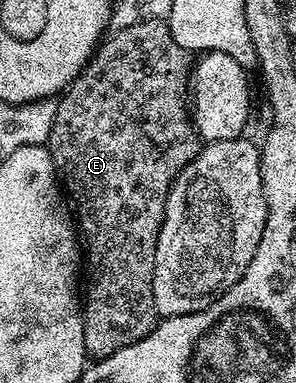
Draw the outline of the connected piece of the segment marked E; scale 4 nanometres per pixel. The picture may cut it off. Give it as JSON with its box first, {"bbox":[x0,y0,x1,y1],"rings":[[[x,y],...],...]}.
{"bbox":[46,19,201,360],"rings":[[[138,19],[133,25],[120,27],[114,32],[115,36],[104,38],[96,47],[91,60],[83,67],[66,91],[58,96],[53,117],[53,129],[49,129],[46,149],[51,155],[55,166],[56,176],[61,180],[62,190],[66,198],[73,204],[73,215],[77,220],[77,231],[81,236],[82,246],[85,248],[85,298],[81,303],[83,313],[83,336],[85,349],[90,358],[101,360],[111,356],[117,349],[143,340],[155,327],[157,312],[153,297],[153,269],[155,268],[155,254],[157,253],[157,237],[165,217],[165,201],[174,181],[198,157],[201,150],[201,140],[189,114],[189,76],[193,70],[192,52],[181,49],[177,41],[173,41],[170,29],[162,19]]]}

